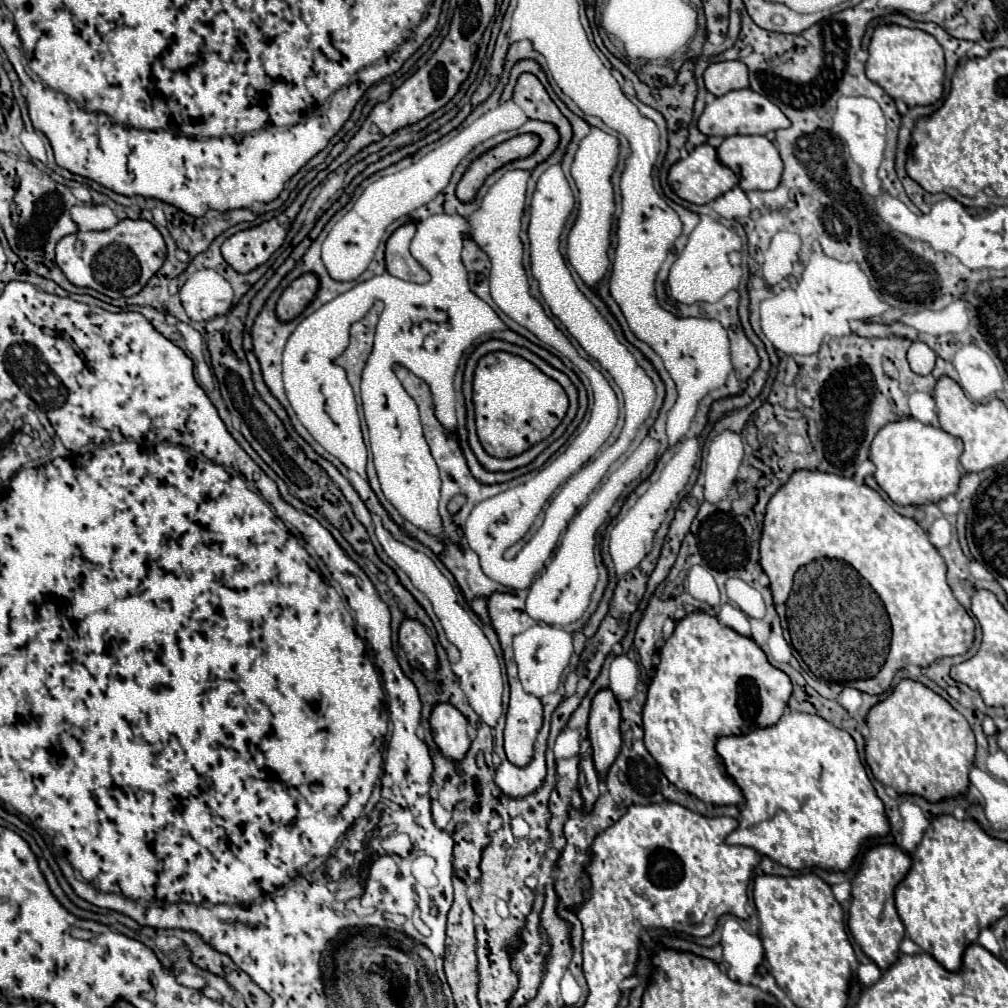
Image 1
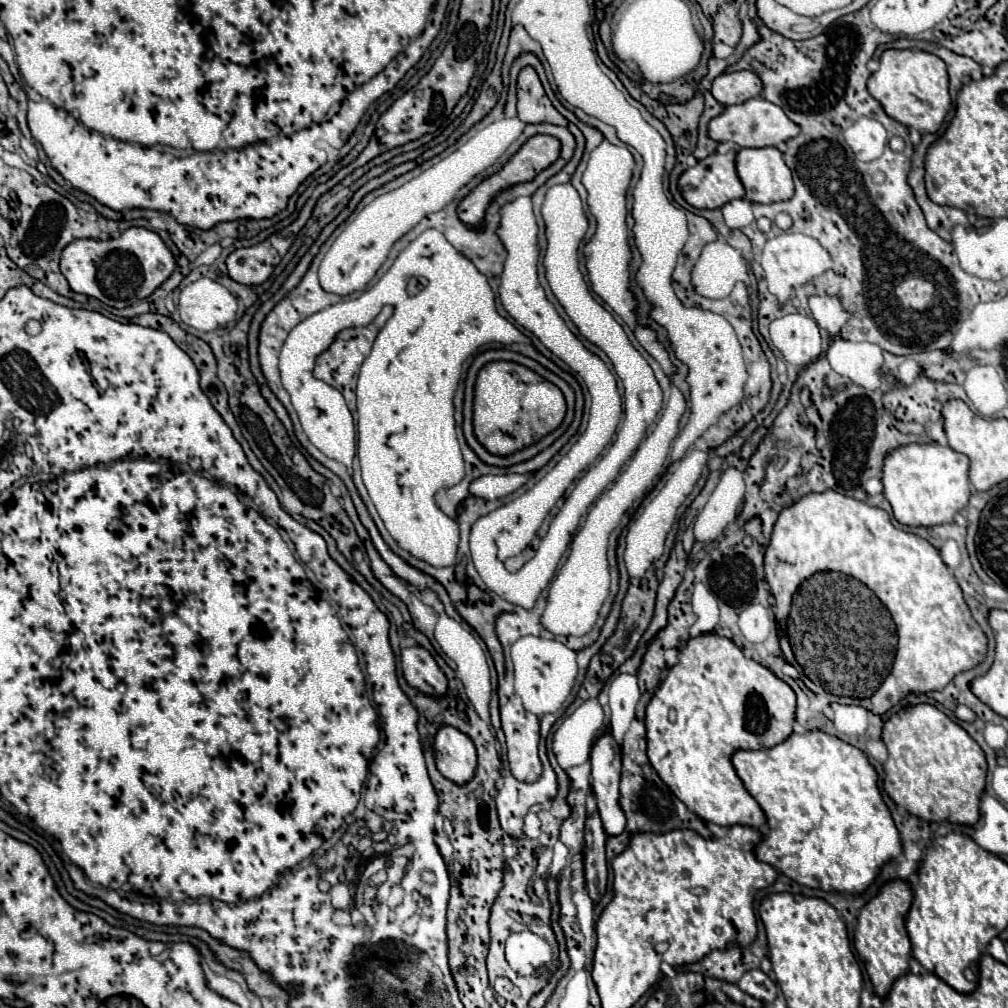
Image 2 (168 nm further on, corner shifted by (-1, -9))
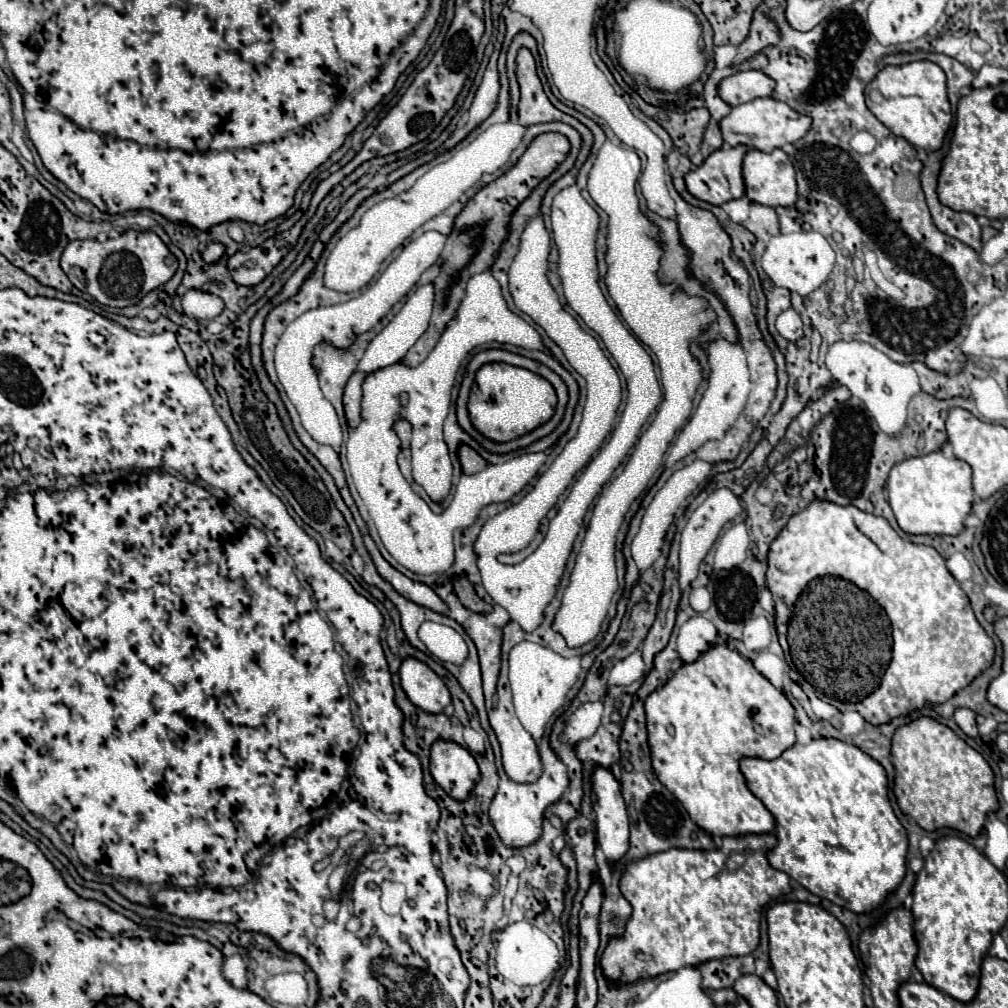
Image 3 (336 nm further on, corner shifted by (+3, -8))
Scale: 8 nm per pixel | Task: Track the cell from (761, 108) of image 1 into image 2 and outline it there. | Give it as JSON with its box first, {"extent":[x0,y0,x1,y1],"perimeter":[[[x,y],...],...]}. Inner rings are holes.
{"extent":[709,97,799,147],"perimeter":[[[763,97],[749,99],[739,105],[729,105],[721,115],[711,119],[709,123],[709,137],[723,143],[723,141],[733,141],[739,147],[775,147],[781,141],[787,141],[799,133],[799,125],[793,123],[785,111]]]}

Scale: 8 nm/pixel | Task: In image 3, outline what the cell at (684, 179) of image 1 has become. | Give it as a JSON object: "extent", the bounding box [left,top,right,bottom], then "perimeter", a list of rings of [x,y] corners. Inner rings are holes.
{"extent":[685,146,747,206],"perimeter":[[[733,146],[709,154],[697,170],[687,172],[685,184],[689,194],[715,206],[741,198],[745,194],[741,162],[747,150],[747,146]]]}

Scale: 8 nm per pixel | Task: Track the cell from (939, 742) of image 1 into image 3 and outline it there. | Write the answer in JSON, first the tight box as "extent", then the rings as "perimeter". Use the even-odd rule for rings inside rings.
{"extent":[891,716,999,838],"perimeter":[[[921,716],[895,730],[891,744],[891,762],[895,766],[893,794],[901,812],[911,816],[921,828],[929,832],[935,828],[953,828],[975,838],[985,824],[985,812],[995,812],[999,808],[993,788],[993,770],[985,758],[965,740],[961,740],[951,728],[929,716]]]}

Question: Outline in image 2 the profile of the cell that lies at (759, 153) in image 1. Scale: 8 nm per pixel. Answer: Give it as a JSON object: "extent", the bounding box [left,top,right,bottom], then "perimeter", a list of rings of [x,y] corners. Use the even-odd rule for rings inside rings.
{"extent":[737,147,793,203],"perimeter":[[[777,147],[739,149],[737,175],[745,187],[745,199],[753,203],[777,203],[793,197],[791,169]]]}

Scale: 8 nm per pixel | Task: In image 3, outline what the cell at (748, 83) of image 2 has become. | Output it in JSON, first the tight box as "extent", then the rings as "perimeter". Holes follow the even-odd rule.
{"extent":[719,70,775,106],"perimeter":[[[757,70],[737,72],[719,82],[719,98],[725,100],[729,106],[745,104],[749,100],[755,100],[759,96],[771,96],[775,84]]]}

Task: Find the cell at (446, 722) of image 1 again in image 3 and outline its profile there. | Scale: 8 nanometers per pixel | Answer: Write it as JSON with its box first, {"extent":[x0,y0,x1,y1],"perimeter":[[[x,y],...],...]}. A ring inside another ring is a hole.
{"extent":[431,740,479,800],"perimeter":[[[437,740],[431,746],[431,776],[455,800],[465,800],[479,778],[471,752],[453,740]]]}

